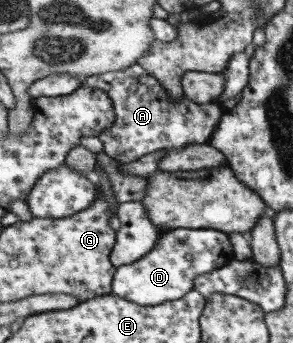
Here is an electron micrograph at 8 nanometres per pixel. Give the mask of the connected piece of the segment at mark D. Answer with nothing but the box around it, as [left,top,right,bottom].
[110,229,234,308]

